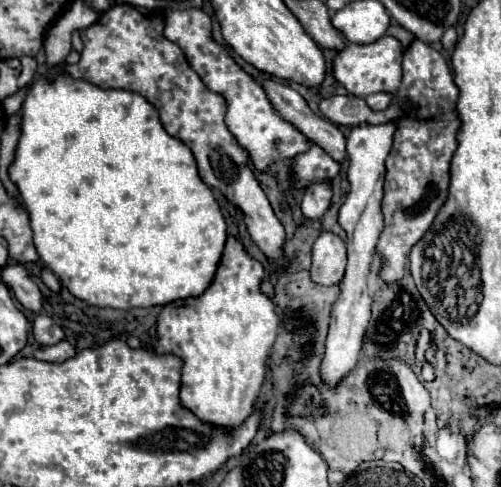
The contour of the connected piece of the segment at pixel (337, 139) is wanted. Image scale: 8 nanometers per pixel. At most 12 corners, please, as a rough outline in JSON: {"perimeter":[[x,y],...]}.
{"perimeter":[[257,79],[273,107],[325,149],[347,159],[343,133],[277,79]]}

